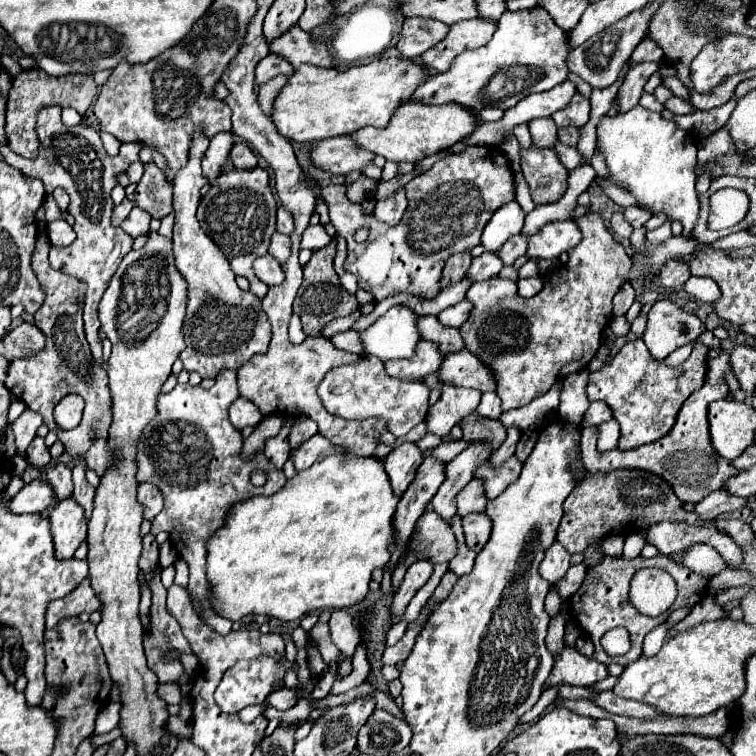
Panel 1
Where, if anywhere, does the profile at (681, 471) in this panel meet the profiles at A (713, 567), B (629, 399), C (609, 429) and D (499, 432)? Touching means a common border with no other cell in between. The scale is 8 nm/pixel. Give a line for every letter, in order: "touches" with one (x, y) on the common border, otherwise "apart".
A: apart
B: touches (675, 419)
C: touches (597, 443)
D: apart

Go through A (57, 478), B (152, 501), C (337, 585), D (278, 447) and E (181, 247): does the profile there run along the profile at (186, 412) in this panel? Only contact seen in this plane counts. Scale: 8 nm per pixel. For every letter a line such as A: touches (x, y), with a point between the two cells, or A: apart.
A: apart
B: touches (162, 496)
C: touches (216, 532)
D: touches (269, 461)
E: touches (224, 369)

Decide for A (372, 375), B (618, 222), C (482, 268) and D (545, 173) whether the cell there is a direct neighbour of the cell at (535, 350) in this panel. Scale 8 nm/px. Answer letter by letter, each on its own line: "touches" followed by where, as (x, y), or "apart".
A: apart
B: touches (614, 234)
C: touches (485, 279)
D: apart

